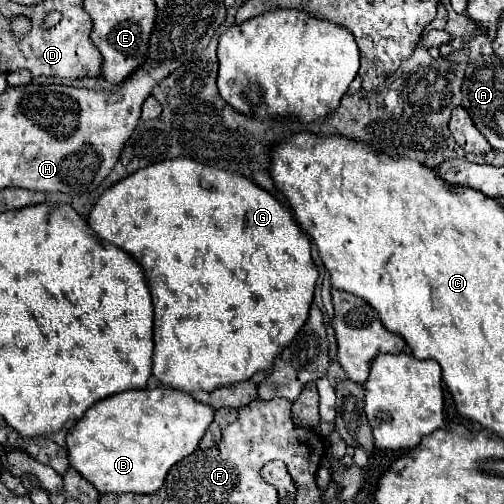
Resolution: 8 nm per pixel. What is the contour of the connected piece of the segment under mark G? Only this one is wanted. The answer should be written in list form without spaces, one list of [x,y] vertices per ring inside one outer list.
[[[174,158],[152,164],[148,168],[136,170],[134,174],[118,180],[114,186],[104,190],[94,208],[88,214],[88,226],[96,232],[96,236],[104,242],[110,242],[130,254],[144,270],[146,284],[150,286],[152,304],[154,304],[154,356],[152,356],[152,374],[164,386],[182,390],[182,392],[198,392],[198,390],[216,390],[220,386],[228,386],[234,382],[250,380],[254,372],[268,370],[272,360],[292,342],[296,332],[308,318],[308,310],[314,296],[314,286],[318,278],[318,270],[310,256],[308,236],[294,222],[288,208],[284,208],[272,194],[256,186],[244,176],[230,174],[192,158]]]

